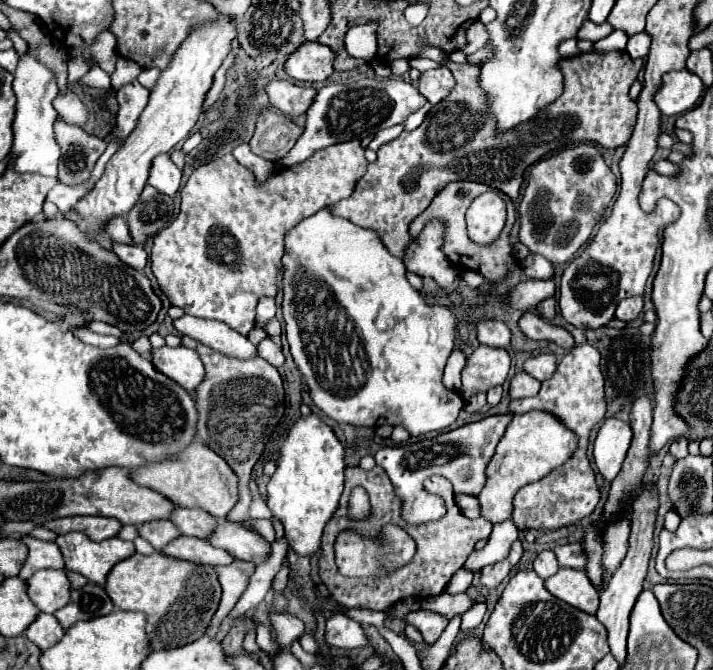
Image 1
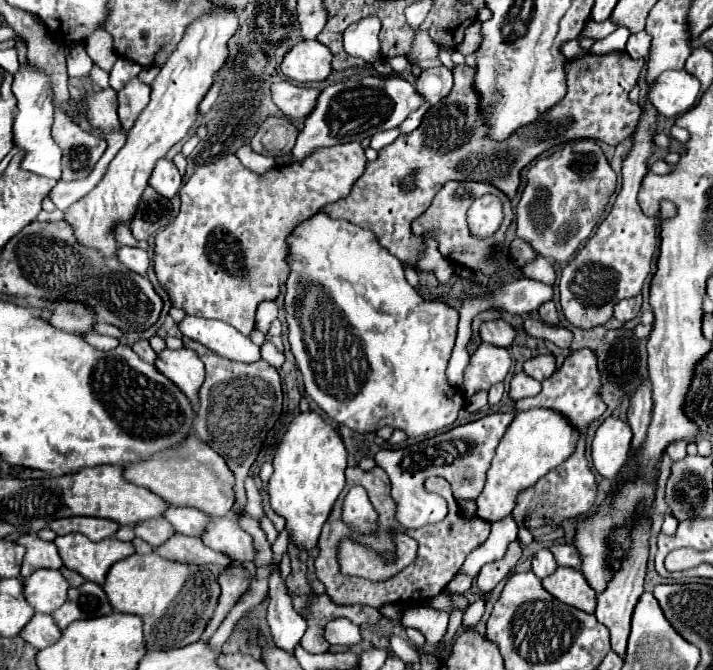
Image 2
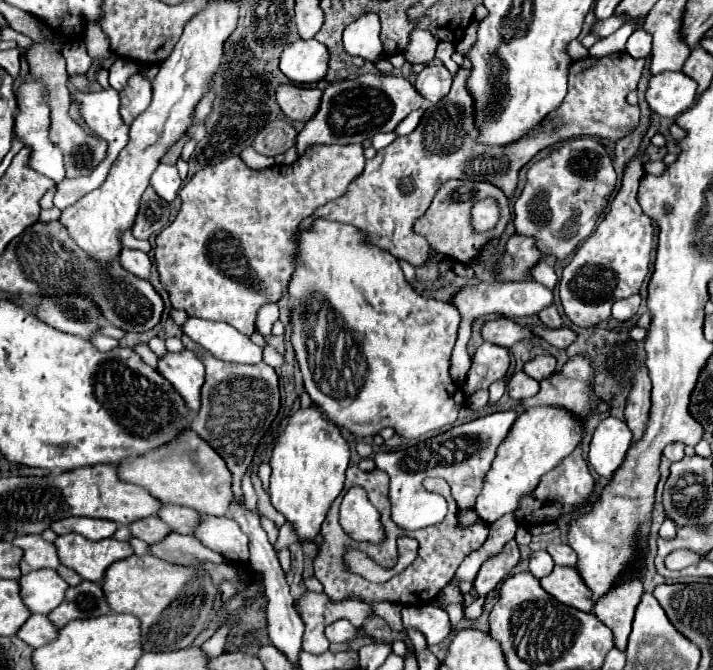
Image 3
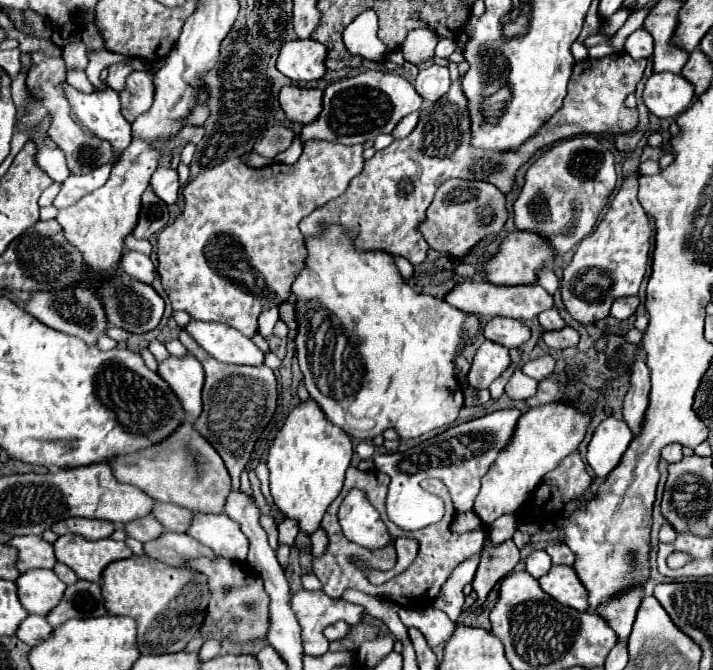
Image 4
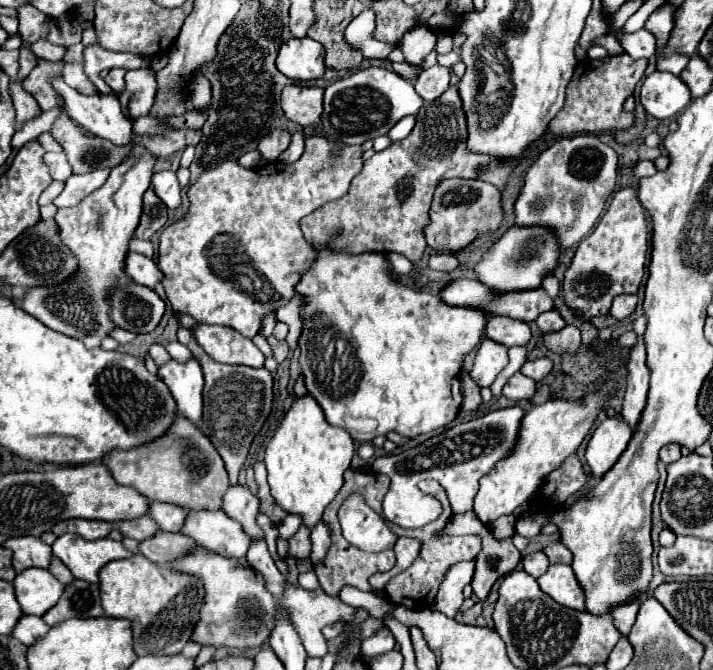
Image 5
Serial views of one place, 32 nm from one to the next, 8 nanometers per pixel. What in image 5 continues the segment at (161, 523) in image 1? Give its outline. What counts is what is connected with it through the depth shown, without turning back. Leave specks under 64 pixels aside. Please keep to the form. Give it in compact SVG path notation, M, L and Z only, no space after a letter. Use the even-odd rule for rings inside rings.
M140 516L136 520L126 520L126 522L120 522L120 524L114 524L124 536L128 538L134 538L138 542L142 540L148 540L152 538L156 532L160 532L158 524L150 518L150 516Z

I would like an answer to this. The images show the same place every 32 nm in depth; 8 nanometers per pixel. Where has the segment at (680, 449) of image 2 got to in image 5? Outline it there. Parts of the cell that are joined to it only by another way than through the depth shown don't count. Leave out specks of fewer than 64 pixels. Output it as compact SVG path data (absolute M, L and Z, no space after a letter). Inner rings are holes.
M668 444L668 446L664 446L664 448L660 450L660 460L666 462L666 464L676 462L680 456L682 456L682 454L680 454L680 444Z

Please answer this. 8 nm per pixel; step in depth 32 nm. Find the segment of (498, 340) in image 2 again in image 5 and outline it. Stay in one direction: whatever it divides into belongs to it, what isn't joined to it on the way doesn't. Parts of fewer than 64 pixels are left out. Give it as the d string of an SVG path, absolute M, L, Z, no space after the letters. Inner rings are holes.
M494 316L488 320L484 328L484 336L504 344L504 346L524 346L530 340L530 328L526 322L504 318L504 316Z

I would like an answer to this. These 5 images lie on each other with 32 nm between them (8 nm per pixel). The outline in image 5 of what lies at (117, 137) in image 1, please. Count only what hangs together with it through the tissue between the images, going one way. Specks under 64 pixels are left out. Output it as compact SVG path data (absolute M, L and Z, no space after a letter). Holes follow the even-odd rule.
M152 68L130 70L126 74L126 90L118 94L128 120L136 120L142 114L148 114L156 98L156 74Z

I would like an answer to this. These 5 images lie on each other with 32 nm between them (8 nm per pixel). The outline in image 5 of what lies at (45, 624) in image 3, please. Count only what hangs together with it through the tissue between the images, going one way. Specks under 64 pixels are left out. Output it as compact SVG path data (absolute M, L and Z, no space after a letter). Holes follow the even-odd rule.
M24 616L24 620L20 620L20 624L16 624L12 636L16 636L16 640L20 640L22 644L32 646L32 644L36 644L36 640L46 636L48 630L50 630L50 626L40 616Z

